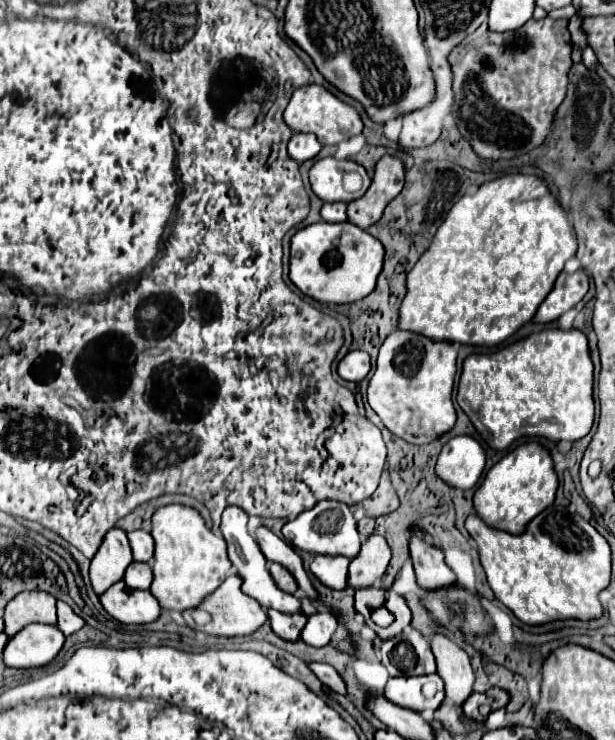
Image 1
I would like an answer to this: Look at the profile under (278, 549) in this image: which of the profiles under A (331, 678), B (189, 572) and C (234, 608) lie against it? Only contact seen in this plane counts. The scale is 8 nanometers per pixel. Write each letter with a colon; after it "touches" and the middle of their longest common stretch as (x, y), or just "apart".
A: apart
B: apart
C: apart

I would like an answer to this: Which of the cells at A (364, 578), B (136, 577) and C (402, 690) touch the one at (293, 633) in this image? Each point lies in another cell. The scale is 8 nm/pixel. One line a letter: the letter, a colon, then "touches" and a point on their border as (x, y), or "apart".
A: apart
B: apart
C: apart

